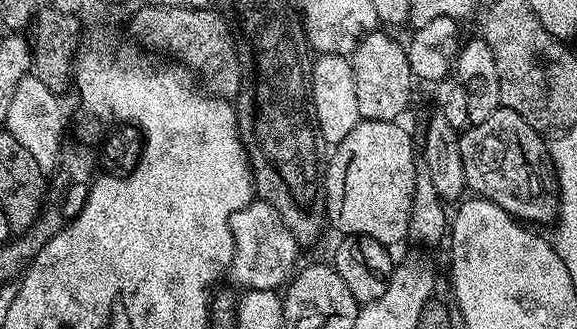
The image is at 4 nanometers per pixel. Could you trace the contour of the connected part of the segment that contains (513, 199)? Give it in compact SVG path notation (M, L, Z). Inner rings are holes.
M506 107L498 108L484 122L470 124L458 138L467 189L500 206L519 222L530 226L553 225L560 203L558 174L547 141L542 140L545 140L543 133Z

